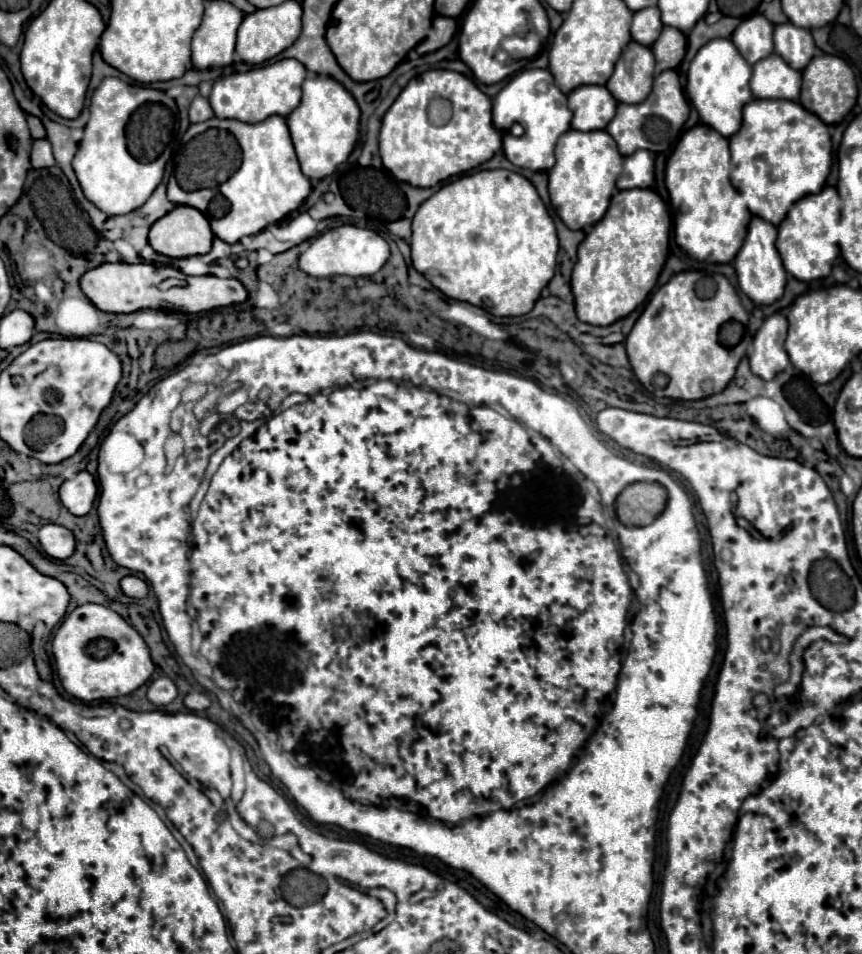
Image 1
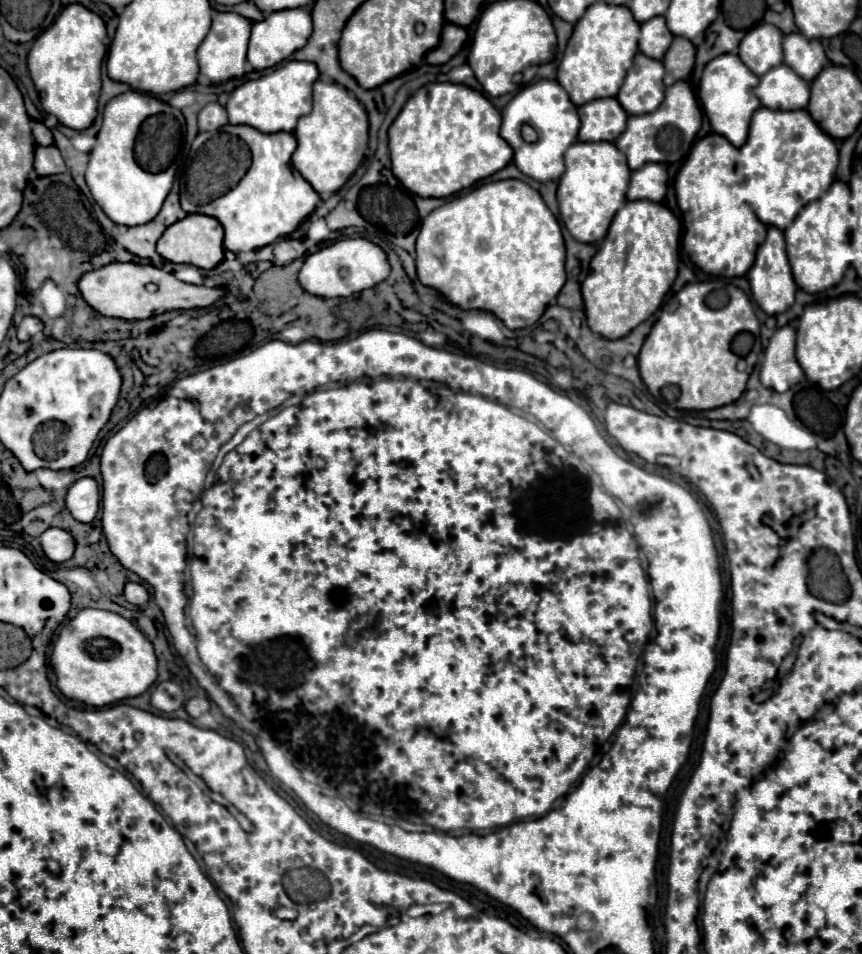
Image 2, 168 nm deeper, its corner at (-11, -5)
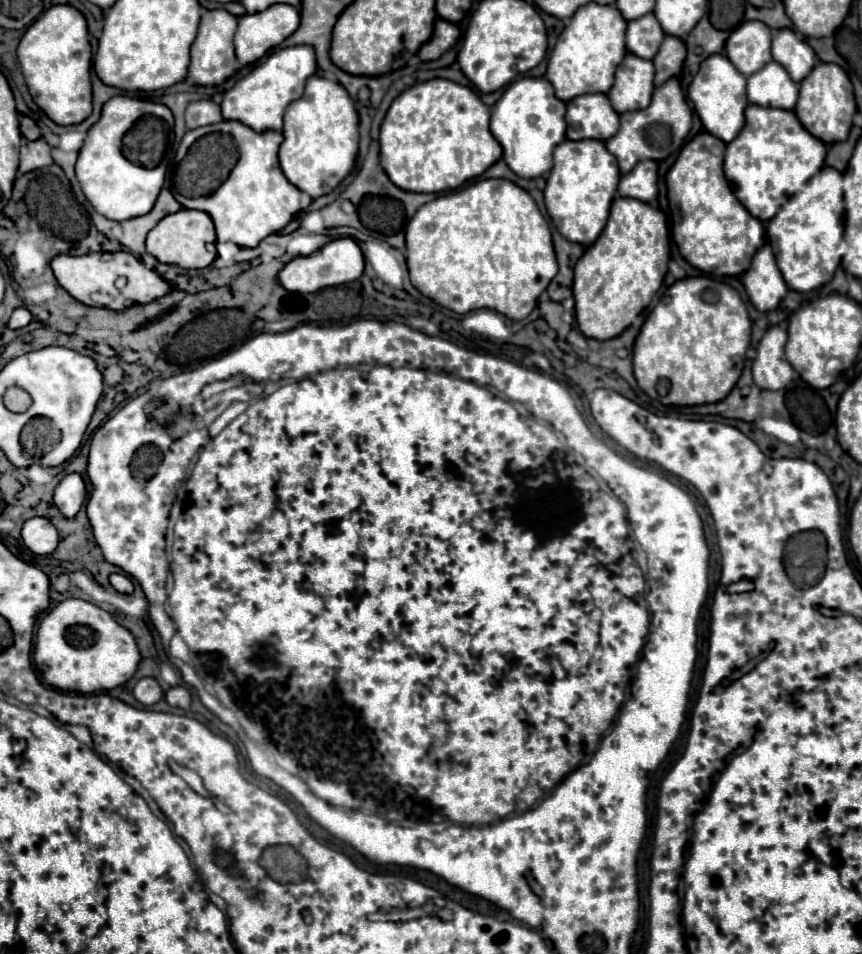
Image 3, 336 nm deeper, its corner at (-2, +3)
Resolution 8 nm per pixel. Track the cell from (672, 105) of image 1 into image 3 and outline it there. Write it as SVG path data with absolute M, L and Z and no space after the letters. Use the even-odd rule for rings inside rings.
M671 78L665 84L657 86L651 98L651 104L639 112L621 114L621 126L615 136L605 144L607 150L617 158L619 170L629 172L639 160L663 160L669 154L677 152L683 146L685 136L691 130L691 108L685 102L681 83L678 78Z

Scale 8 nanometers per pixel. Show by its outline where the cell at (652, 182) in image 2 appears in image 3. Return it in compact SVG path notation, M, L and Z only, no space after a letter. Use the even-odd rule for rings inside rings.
M641 160L631 172L621 176L619 196L651 202L657 198L657 164L653 160Z

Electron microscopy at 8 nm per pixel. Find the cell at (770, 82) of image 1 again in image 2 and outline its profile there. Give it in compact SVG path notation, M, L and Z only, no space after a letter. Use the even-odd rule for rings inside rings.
M780 64L768 70L756 88L756 96L760 98L762 106L772 110L796 110L808 106L808 82L800 80L792 68Z

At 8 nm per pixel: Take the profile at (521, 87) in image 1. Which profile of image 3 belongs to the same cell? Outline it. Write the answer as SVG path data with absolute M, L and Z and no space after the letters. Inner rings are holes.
M517 78L491 108L491 132L503 146L503 160L521 178L551 172L551 152L565 138L565 102L555 96L547 78Z

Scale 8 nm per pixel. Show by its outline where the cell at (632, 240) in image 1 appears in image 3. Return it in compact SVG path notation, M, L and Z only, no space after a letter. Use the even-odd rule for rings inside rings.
M617 196L613 200L601 236L587 246L575 266L575 314L579 328L587 338L609 340L636 324L636 319L663 284L670 260L670 245L670 228L661 210L635 198Z

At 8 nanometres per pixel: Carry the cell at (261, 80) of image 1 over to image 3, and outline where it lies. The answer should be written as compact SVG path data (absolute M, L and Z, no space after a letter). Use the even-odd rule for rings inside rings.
M289 46L269 54L259 66L255 66L245 78L237 80L231 90L223 94L221 112L225 120L239 120L253 128L255 132L263 130L281 130L285 108L303 96L305 80L317 70L315 52L311 46Z

